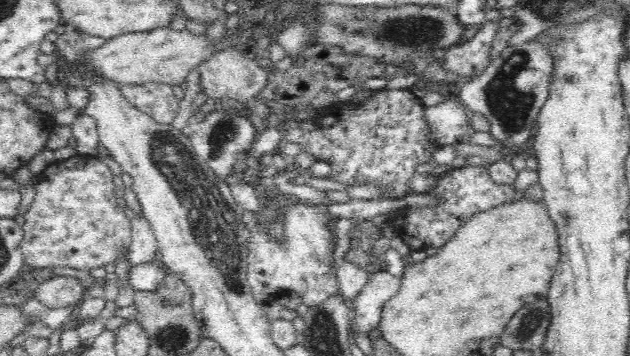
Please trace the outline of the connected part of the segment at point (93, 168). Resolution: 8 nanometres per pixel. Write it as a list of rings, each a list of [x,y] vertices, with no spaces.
[[[76,154],[65,160],[54,160],[47,168],[37,177],[38,182],[35,184],[35,199],[30,209],[24,215],[26,222],[23,225],[23,241],[21,251],[25,258],[25,264],[29,268],[55,268],[68,267],[72,269],[80,269],[90,271],[91,269],[105,268],[110,263],[116,263],[118,258],[124,258],[131,245],[132,221],[128,220],[123,209],[121,193],[116,189],[114,183],[114,173],[110,167],[104,163],[98,156]]]

